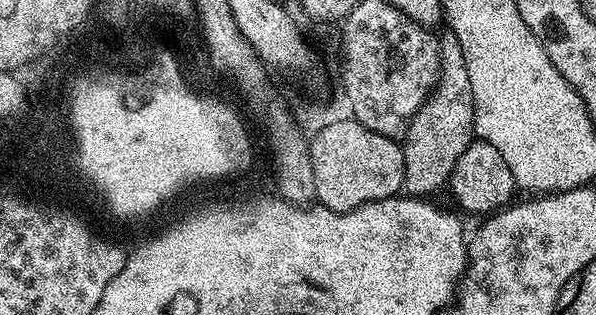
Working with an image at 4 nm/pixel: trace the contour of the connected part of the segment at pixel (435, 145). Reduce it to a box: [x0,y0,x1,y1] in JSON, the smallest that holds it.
[401,28,475,196]

